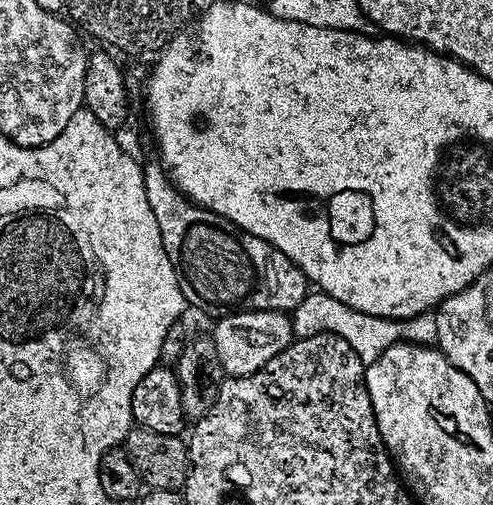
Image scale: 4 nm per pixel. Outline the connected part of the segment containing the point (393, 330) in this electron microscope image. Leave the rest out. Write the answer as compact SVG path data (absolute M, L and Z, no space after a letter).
M317 289L311 290L300 301L298 308L292 312L294 334L297 338L313 335L335 335L344 337L352 349L356 349L356 357L369 364L384 353L384 349L392 349L397 343L417 343L419 345L437 344L436 314L417 315L411 319L389 319L376 317L372 313L360 313L360 309L352 309L352 305L344 305L344 301L336 301L336 297L326 295Z

